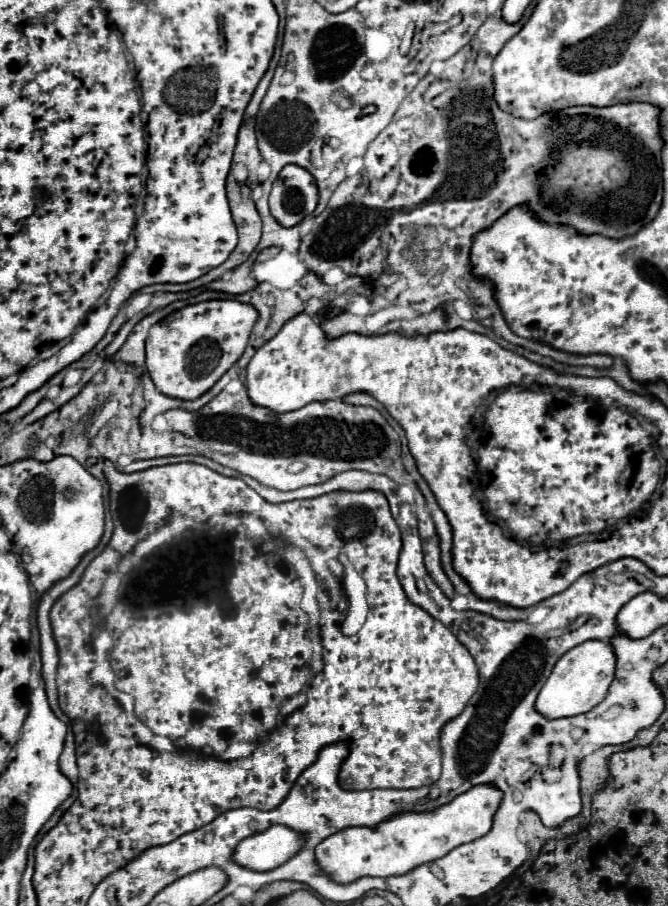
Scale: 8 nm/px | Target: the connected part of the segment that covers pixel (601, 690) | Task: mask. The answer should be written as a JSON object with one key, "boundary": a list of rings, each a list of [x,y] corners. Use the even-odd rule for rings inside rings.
{"boundary":[[[603,640],[583,642],[559,658],[551,676],[547,678],[545,686],[541,688],[541,692],[537,696],[535,710],[541,716],[545,716],[547,720],[567,718],[567,716],[577,716],[577,714],[589,712],[605,698],[609,684],[613,682],[613,676],[615,676],[613,646]]]}

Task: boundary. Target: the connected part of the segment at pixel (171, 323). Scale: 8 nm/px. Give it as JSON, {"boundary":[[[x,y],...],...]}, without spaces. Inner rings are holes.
{"boundary":[[[207,300],[185,306],[149,330],[147,370],[165,396],[195,400],[207,392],[245,352],[259,312],[237,300]]]}

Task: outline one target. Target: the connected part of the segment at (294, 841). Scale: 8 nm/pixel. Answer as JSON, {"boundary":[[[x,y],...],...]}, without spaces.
{"boundary":[[[275,824],[241,840],[233,858],[245,868],[263,872],[285,864],[303,848],[303,844],[305,834],[299,834],[283,824]]]}

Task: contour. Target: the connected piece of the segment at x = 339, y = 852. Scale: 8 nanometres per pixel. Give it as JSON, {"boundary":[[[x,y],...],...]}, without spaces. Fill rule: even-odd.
{"boundary":[[[473,786],[453,802],[435,812],[403,812],[373,828],[347,828],[323,840],[315,854],[319,866],[339,884],[349,884],[361,876],[401,876],[413,868],[449,854],[455,846],[485,836],[493,826],[493,814],[503,798],[495,786]]]}

